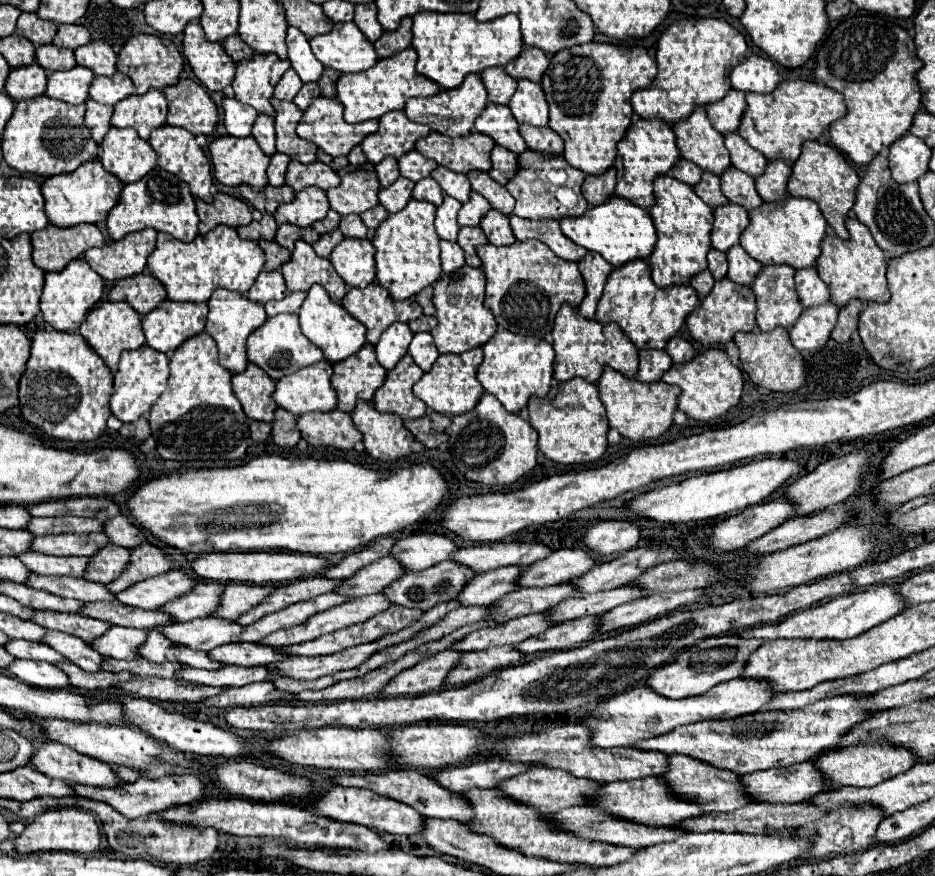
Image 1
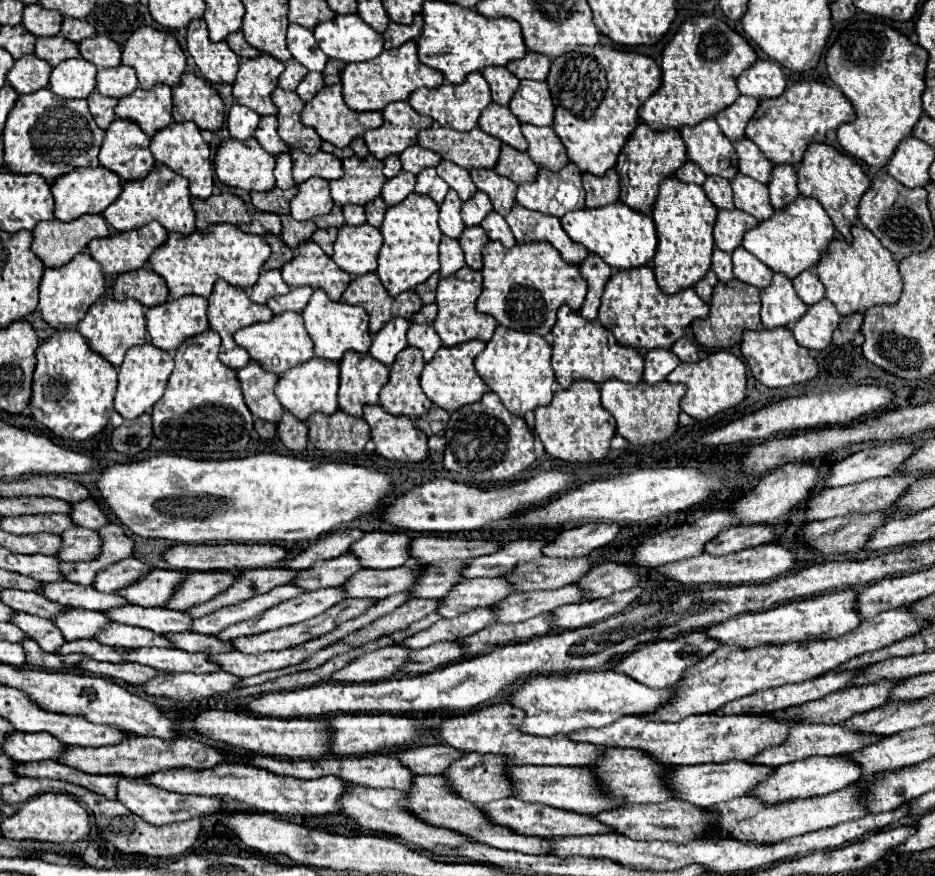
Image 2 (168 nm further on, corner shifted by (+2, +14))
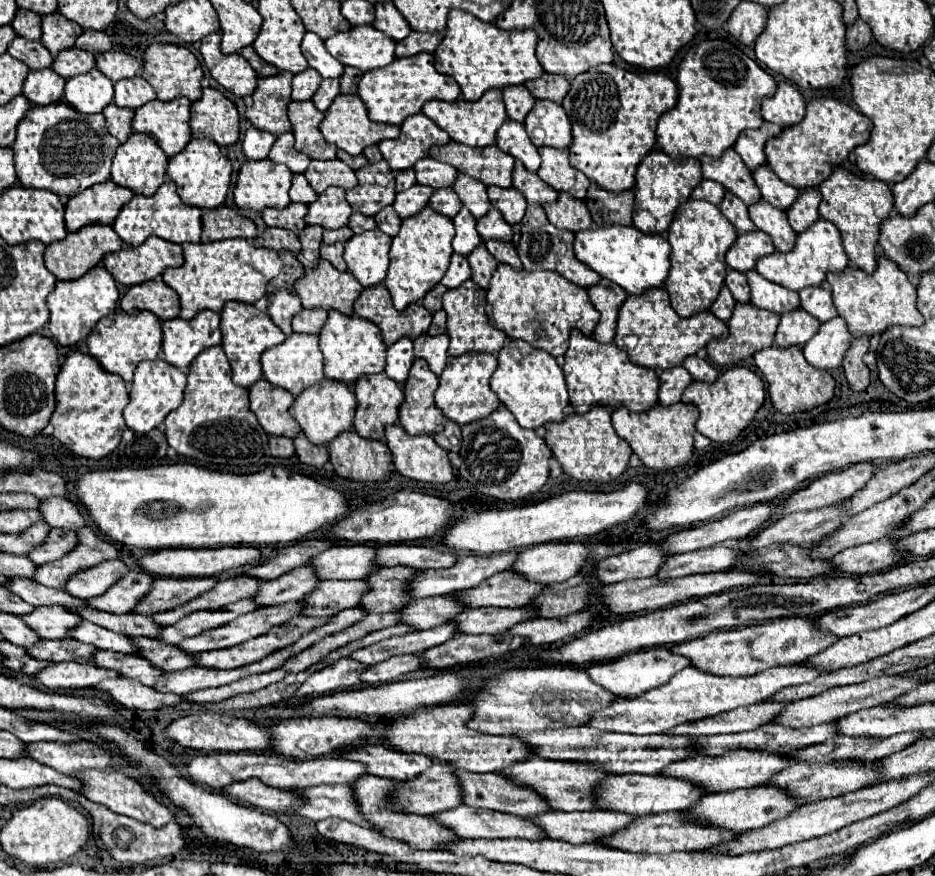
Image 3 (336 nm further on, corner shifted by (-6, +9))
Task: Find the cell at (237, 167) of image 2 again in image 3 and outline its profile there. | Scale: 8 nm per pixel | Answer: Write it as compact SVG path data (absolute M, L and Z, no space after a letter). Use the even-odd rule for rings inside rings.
M247 159L237 175L235 183L235 203L237 207L249 207L263 211L265 207L287 207L291 187L291 171L273 163L271 159Z

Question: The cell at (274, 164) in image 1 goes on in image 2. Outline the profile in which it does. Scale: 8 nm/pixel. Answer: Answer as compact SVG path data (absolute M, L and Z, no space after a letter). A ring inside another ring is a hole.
M285 152L281 156L277 156L277 166L275 166L275 178L277 178L277 186L285 188L293 188L297 186L293 182L293 174L291 174L291 156Z

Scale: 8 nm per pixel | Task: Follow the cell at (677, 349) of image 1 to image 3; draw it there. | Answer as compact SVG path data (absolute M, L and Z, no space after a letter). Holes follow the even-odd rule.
M697 355L685 357L683 367L685 367L685 369L691 373L691 377L697 379L697 381L707 381L707 383L709 383L713 377L717 377L717 369L715 369L709 361L705 361L705 359L697 357Z

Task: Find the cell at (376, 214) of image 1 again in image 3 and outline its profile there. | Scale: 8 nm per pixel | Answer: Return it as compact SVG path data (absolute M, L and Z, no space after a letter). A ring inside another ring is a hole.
M391 205L385 207L385 209L381 209L381 211L375 215L375 221L377 221L377 227L379 227L383 233L391 235L391 237L395 237L395 235L399 233L401 217L395 213L395 209L393 209Z

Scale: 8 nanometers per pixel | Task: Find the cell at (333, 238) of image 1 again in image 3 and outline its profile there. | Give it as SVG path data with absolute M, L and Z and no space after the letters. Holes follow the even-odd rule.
M333 243L333 245L321 245L321 257L327 259L333 267L345 271L347 265L343 261L343 243Z

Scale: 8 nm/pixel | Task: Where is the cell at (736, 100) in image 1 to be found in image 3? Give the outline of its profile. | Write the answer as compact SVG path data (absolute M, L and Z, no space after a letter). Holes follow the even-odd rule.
M763 121L763 125L759 129L745 129L737 141L735 141L735 151L741 155L741 159L745 161L745 165L753 171L757 165L765 163L765 141L773 135L779 135L781 127L777 127L775 123Z

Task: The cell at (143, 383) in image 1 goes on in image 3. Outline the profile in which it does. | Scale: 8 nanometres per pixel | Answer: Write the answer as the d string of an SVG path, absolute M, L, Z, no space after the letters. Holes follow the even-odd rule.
M163 359L141 361L135 369L135 377L131 383L129 405L123 411L127 427L139 435L145 435L151 429L155 429L157 425L161 425L165 415L181 405L185 383L187 383L187 375L177 367L171 367L171 363L167 363Z

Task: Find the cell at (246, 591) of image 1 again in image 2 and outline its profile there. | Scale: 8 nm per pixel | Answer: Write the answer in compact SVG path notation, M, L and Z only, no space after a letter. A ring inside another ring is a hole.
M191 572L187 580L177 586L179 590L173 592L173 598L165 602L165 608L169 610L189 610L195 604L207 602L209 598L217 596L219 592L227 590L233 584L235 576L227 572Z

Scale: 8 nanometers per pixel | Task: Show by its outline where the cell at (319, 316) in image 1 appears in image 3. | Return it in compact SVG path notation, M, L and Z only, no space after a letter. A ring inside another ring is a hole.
M329 311L325 325L319 331L319 347L325 357L325 375L347 385L353 385L365 373L379 373L385 367L385 343L381 331L373 321L365 321L357 315L343 315Z

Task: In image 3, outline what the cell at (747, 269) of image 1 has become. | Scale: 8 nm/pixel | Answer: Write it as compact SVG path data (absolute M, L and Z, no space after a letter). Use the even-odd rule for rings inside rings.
M755 269L747 271L745 275L747 275L749 287L751 287L753 305L757 305L761 309L769 309L777 315L791 311L793 307L799 307L799 295L795 291L789 291L787 287L781 287L773 281L767 281Z

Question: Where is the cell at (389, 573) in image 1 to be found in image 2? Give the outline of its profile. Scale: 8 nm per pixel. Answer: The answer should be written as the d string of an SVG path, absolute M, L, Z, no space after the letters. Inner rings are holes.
M343 554L329 562L315 562L313 566L301 570L299 572L301 578L297 578L297 582L293 582L293 584L301 586L303 590L341 586L347 578L351 578L359 570L361 570L359 560L353 554Z

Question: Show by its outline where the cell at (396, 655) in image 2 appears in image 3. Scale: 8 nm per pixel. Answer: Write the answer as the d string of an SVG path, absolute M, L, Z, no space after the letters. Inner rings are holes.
M339 659L331 667L313 673L299 689L295 697L305 695L323 695L329 691L345 689L345 687L361 687L361 675L369 669L369 665L359 663L355 659Z

